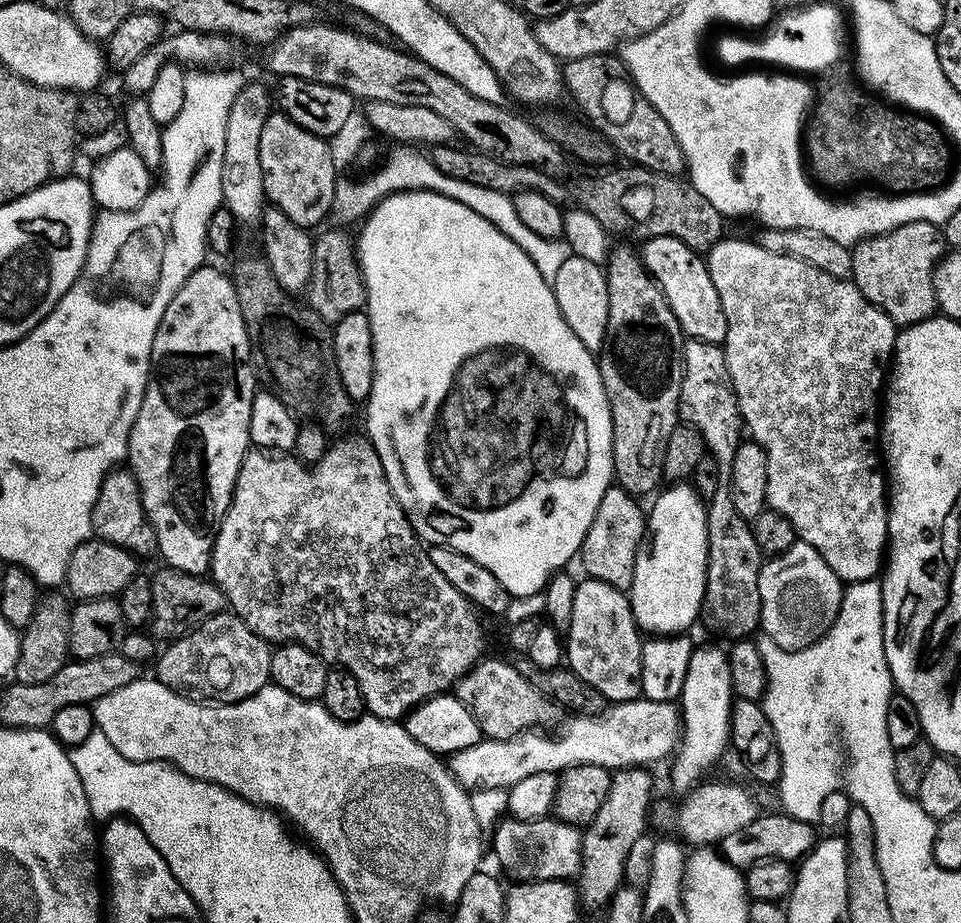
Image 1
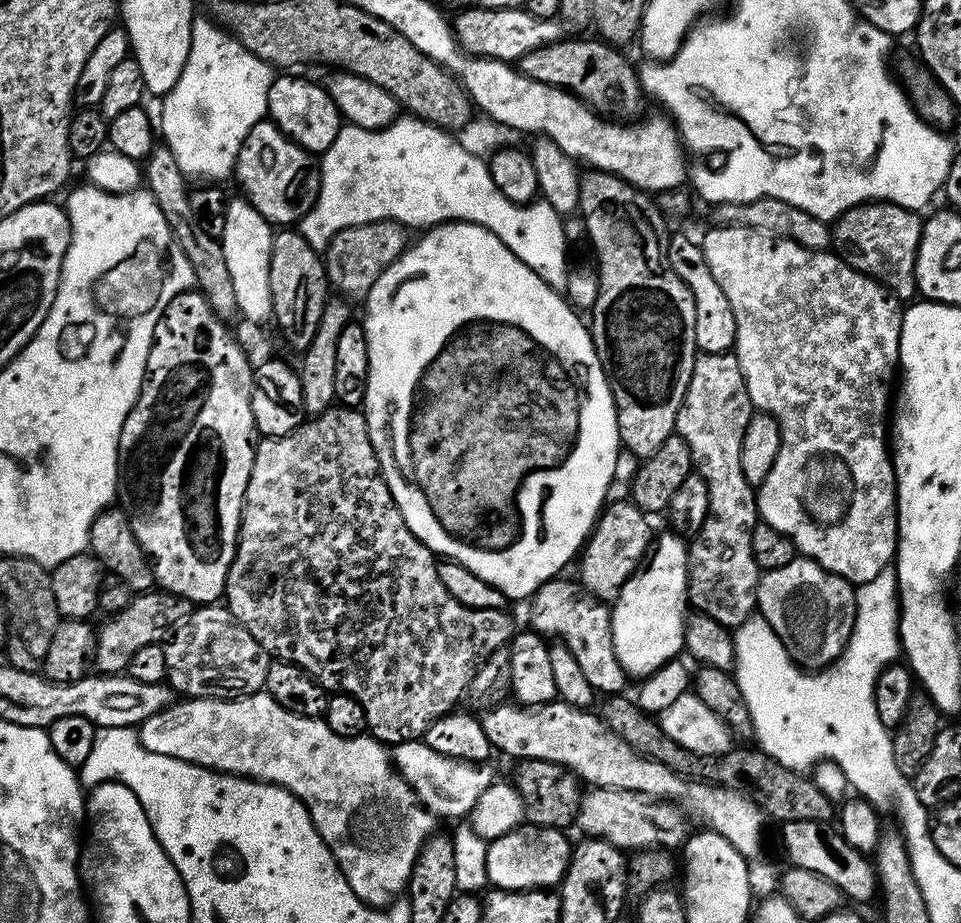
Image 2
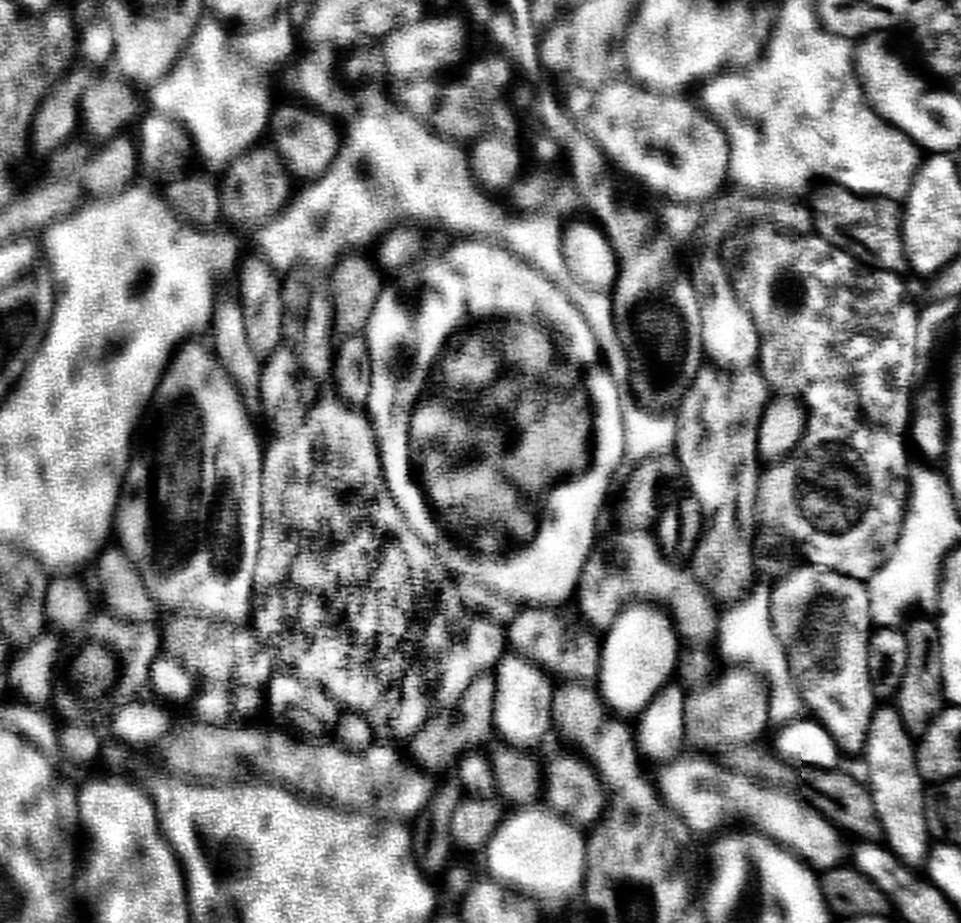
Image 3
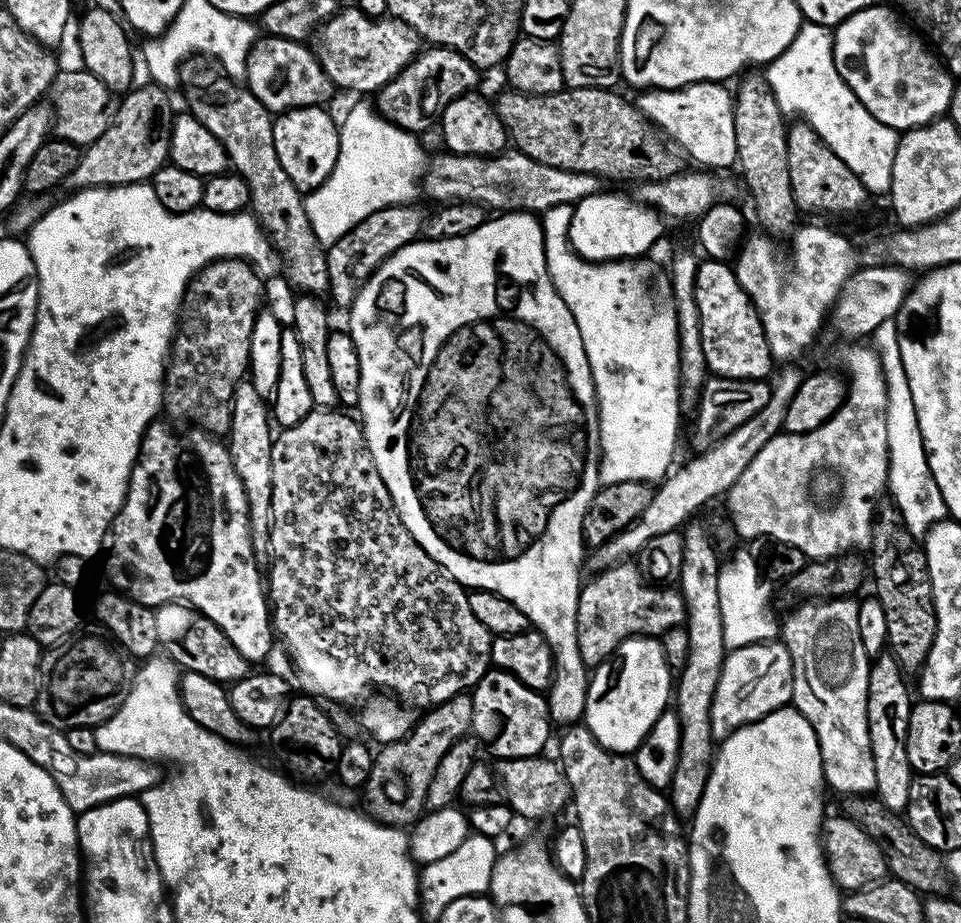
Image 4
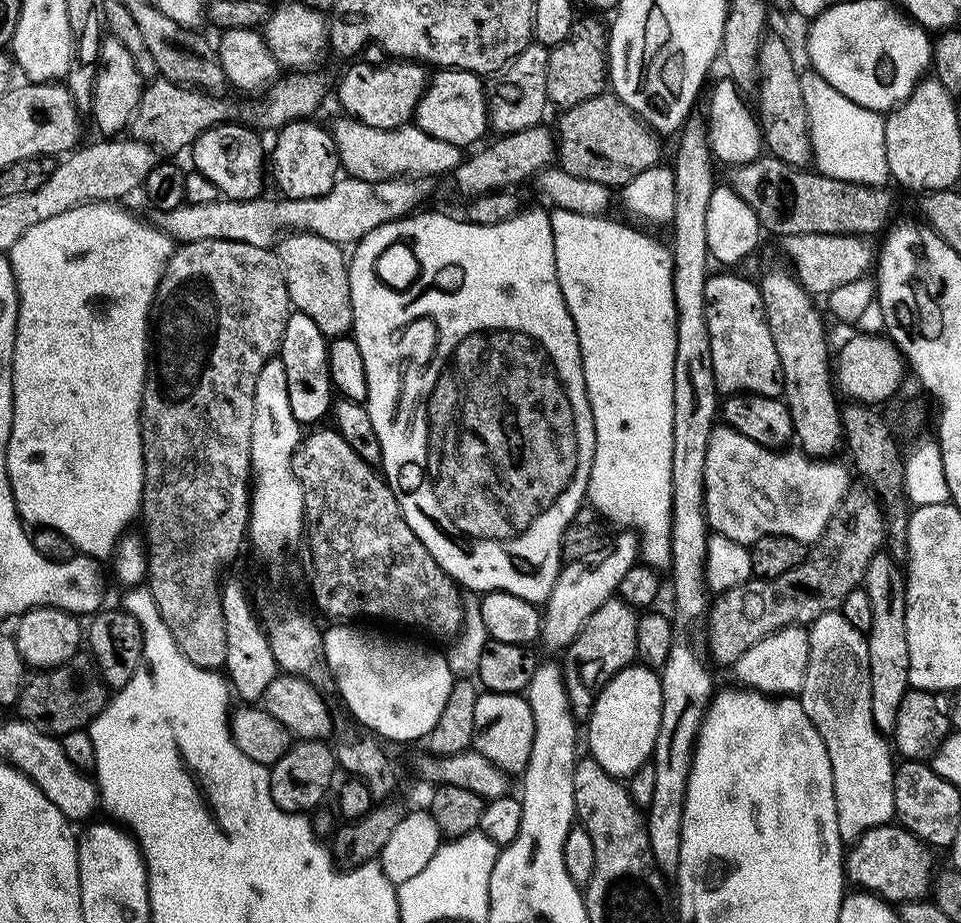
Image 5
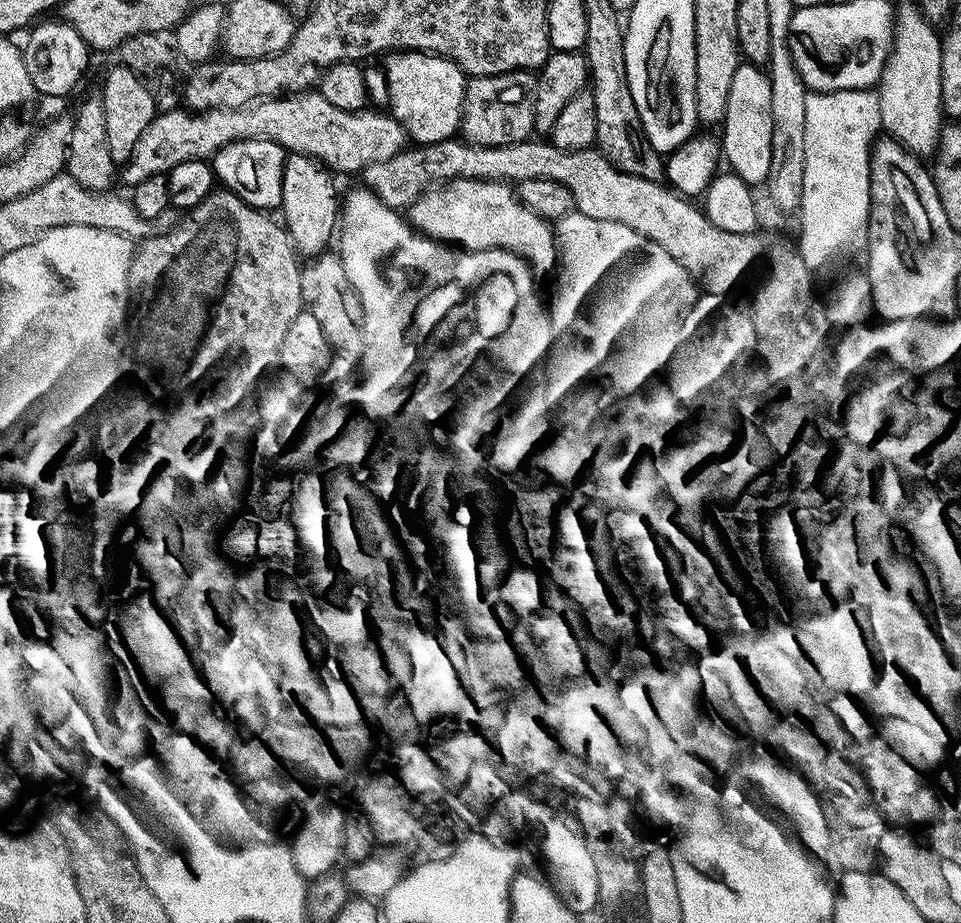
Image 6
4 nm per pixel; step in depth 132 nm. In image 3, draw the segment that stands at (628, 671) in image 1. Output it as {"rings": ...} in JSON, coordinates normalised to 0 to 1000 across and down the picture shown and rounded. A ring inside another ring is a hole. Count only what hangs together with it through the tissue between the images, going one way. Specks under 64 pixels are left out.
{"rings":[[[549,657],[538,662],[527,680],[527,693],[532,705],[538,711],[544,711],[553,719],[561,720],[571,733],[584,732],[587,739],[619,738],[624,730],[625,694],[620,694],[616,690],[619,688],[607,679],[594,685],[590,674],[583,672],[579,663],[582,662],[570,657]]]}

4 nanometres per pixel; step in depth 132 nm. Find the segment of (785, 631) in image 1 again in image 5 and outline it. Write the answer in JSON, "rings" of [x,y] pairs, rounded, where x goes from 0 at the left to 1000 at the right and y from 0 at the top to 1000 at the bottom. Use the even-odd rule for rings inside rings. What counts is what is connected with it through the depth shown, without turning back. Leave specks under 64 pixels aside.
{"rings":[[[877,662],[861,663],[855,665],[855,670],[857,671],[857,706],[843,704],[843,713],[839,722],[839,739],[832,744],[830,757],[835,769],[839,769],[839,778],[843,778],[843,782],[857,801],[868,847],[868,869],[872,878],[874,908],[875,911],[886,912],[896,901],[925,892],[932,883],[928,846],[930,815],[921,794],[913,791],[905,769],[905,717],[900,686],[889,683],[889,678],[880,674]]]}

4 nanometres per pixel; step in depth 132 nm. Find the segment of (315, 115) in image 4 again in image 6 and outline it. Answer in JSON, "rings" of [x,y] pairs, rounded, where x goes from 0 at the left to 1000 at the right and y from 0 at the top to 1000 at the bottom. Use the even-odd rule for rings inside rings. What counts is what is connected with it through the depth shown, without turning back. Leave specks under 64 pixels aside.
{"rings":[[[303,166],[296,174],[293,193],[293,219],[290,229],[296,230],[294,246],[305,269],[316,280],[328,280],[342,272],[344,262],[352,251],[352,231],[356,221],[350,217],[350,199],[347,187],[326,169]]]}

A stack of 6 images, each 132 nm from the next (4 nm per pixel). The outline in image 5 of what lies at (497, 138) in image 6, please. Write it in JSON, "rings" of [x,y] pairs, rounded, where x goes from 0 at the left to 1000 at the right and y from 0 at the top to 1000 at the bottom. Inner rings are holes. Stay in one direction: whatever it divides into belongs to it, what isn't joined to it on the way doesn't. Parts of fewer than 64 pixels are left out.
{"rings":[[[552,47],[543,59],[539,59],[519,78],[509,81],[506,87],[506,107],[508,109],[507,133],[512,133],[516,145],[528,145],[555,139],[567,128],[566,117],[571,116],[568,102],[568,72],[571,53],[567,49]]]}

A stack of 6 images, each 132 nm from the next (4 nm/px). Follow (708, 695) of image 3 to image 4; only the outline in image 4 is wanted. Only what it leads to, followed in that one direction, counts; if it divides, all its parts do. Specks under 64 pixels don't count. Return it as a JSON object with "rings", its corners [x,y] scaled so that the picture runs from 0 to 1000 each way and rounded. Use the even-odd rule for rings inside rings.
{"rings":[[[796,696],[761,703],[753,712],[741,762],[741,795],[751,803],[765,789],[784,784],[797,774],[824,763],[824,714],[815,696]]]}

